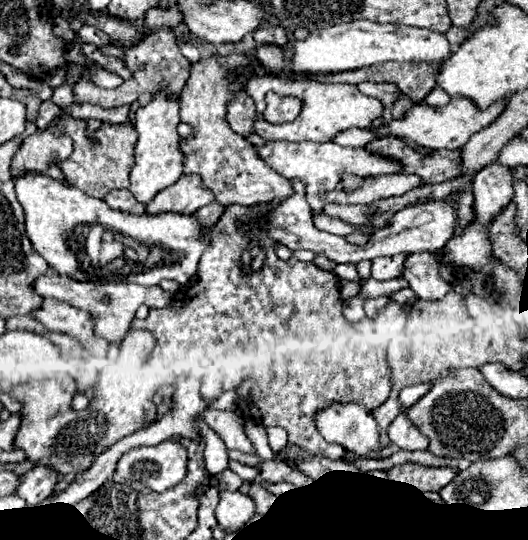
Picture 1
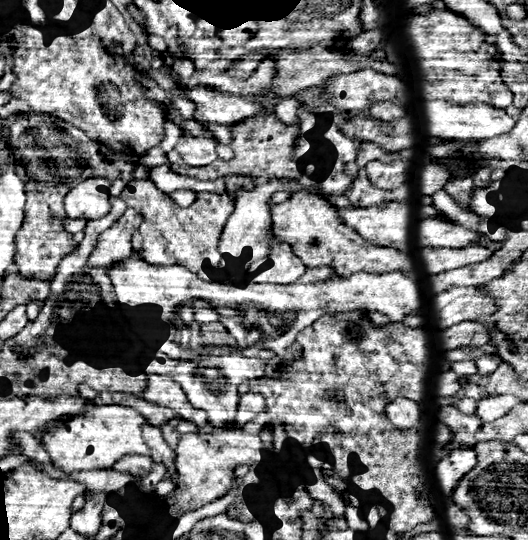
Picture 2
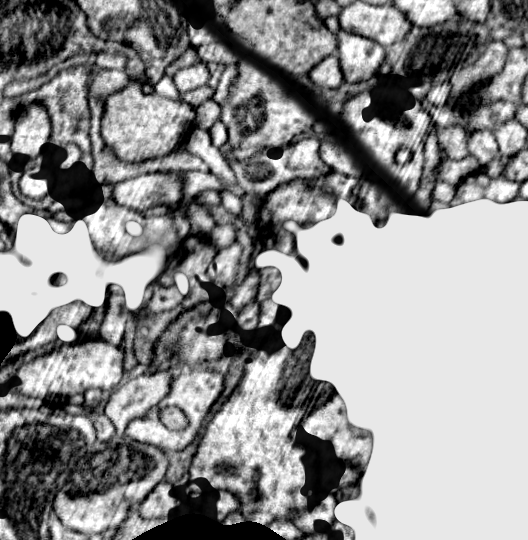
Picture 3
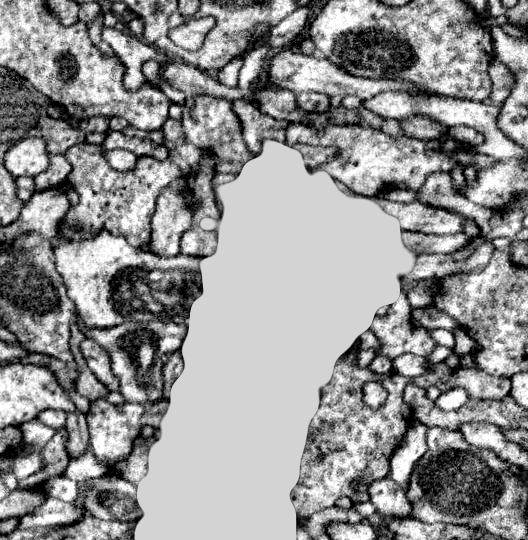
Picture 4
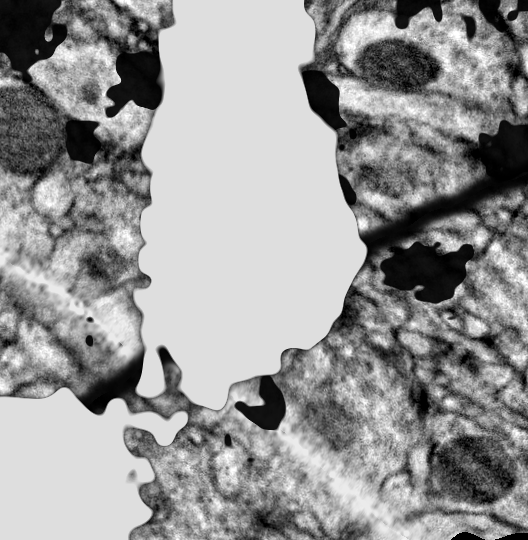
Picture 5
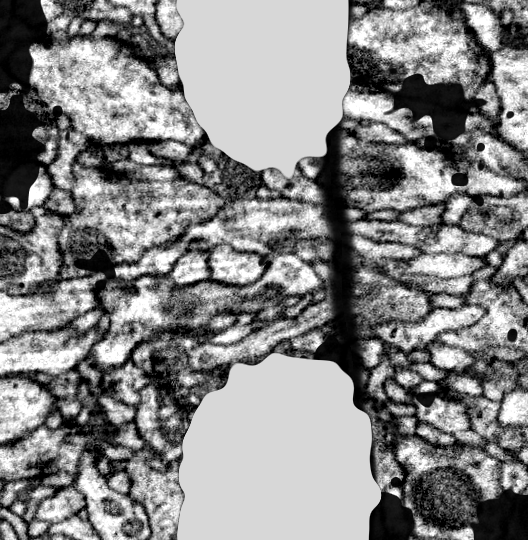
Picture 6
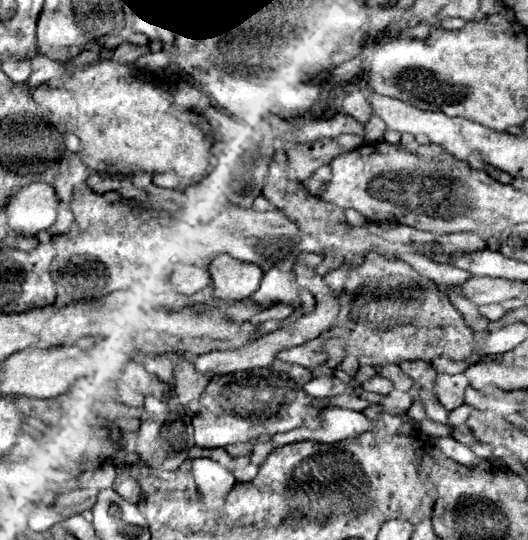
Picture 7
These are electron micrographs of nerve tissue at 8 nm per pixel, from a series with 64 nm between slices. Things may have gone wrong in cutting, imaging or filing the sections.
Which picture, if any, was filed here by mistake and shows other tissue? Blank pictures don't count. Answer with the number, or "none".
3

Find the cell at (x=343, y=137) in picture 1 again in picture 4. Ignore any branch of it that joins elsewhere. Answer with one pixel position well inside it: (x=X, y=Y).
(x=400, y=196)

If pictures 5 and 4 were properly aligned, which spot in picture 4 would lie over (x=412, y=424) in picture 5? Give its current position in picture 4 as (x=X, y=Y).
(x=399, y=438)

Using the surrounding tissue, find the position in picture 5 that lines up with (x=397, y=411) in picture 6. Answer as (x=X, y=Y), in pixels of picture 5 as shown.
(x=424, y=379)

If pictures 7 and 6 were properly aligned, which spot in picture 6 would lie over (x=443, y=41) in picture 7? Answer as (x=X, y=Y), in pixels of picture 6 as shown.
(x=375, y=20)

